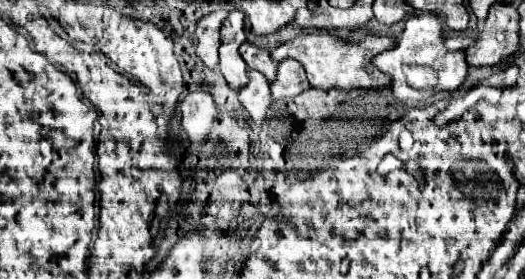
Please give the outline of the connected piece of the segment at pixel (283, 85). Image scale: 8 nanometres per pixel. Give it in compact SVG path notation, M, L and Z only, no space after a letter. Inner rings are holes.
M283 59L277 67L277 79L271 83L273 99L289 99L309 89L305 69L295 59Z

